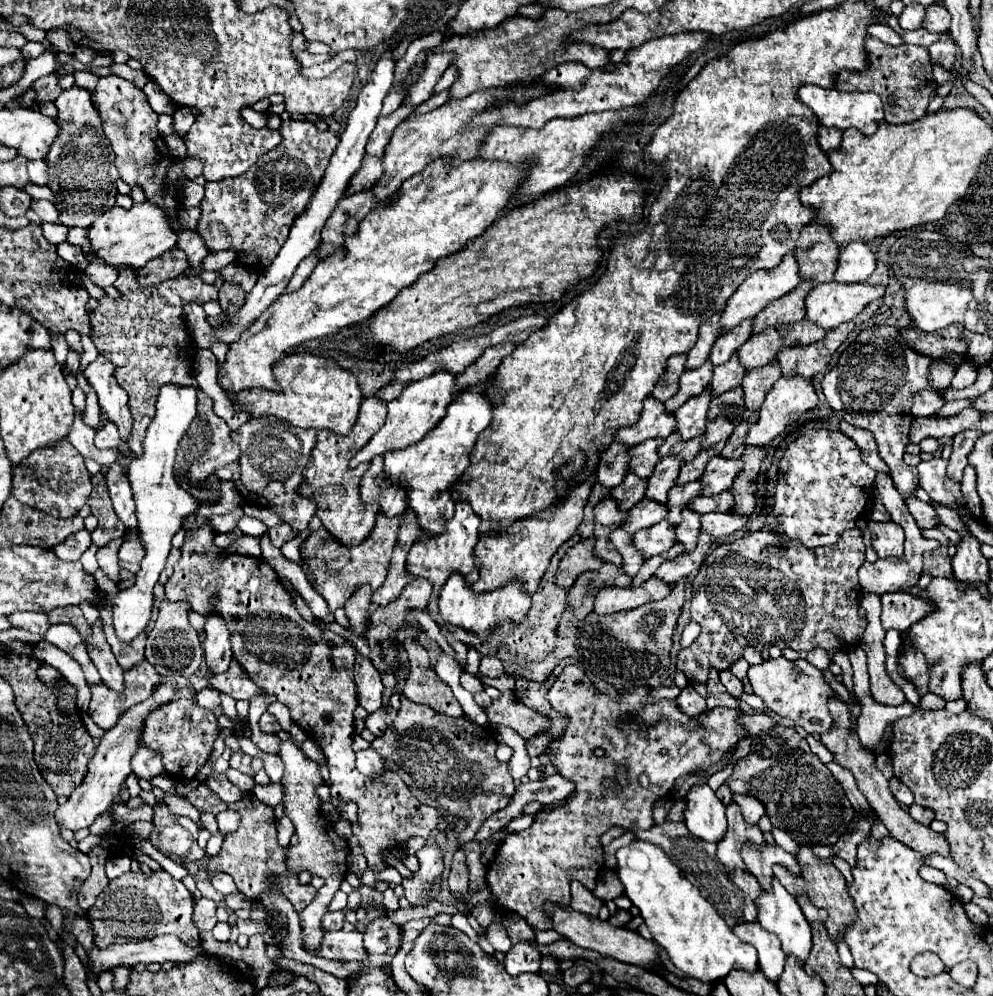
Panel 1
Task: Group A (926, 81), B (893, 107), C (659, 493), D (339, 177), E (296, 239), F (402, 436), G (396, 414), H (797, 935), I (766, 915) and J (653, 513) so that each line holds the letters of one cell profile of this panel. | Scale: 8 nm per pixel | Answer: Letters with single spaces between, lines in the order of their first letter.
A B
C
D E
F G
H I
J

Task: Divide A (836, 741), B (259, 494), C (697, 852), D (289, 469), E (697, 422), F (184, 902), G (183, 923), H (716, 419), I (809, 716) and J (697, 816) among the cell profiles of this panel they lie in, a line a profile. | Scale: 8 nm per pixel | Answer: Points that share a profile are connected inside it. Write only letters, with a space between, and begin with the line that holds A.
A
B D
C
E
F G
H
I
J

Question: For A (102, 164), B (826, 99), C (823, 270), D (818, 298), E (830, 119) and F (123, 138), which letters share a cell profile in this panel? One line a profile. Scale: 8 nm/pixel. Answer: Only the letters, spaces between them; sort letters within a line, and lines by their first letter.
A
B E
C
D
F

